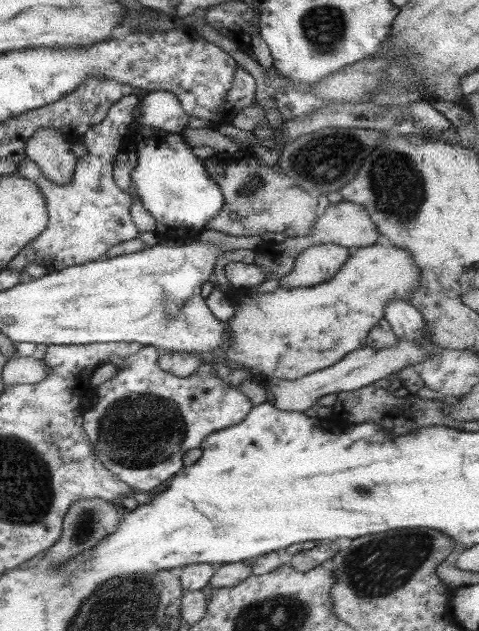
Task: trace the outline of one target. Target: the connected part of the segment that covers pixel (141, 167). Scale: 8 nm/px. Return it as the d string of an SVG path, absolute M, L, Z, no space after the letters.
M142 128L139 138L132 147L137 154L136 166L130 172L133 188L137 193L136 198L142 202L142 207L150 213L155 221L154 232L158 237L166 234L184 234L191 239L202 231L206 224L218 215L223 204L223 197L219 187L209 178L209 174L202 166L202 160L192 154L192 148L186 144L182 134L168 134L164 130Z

